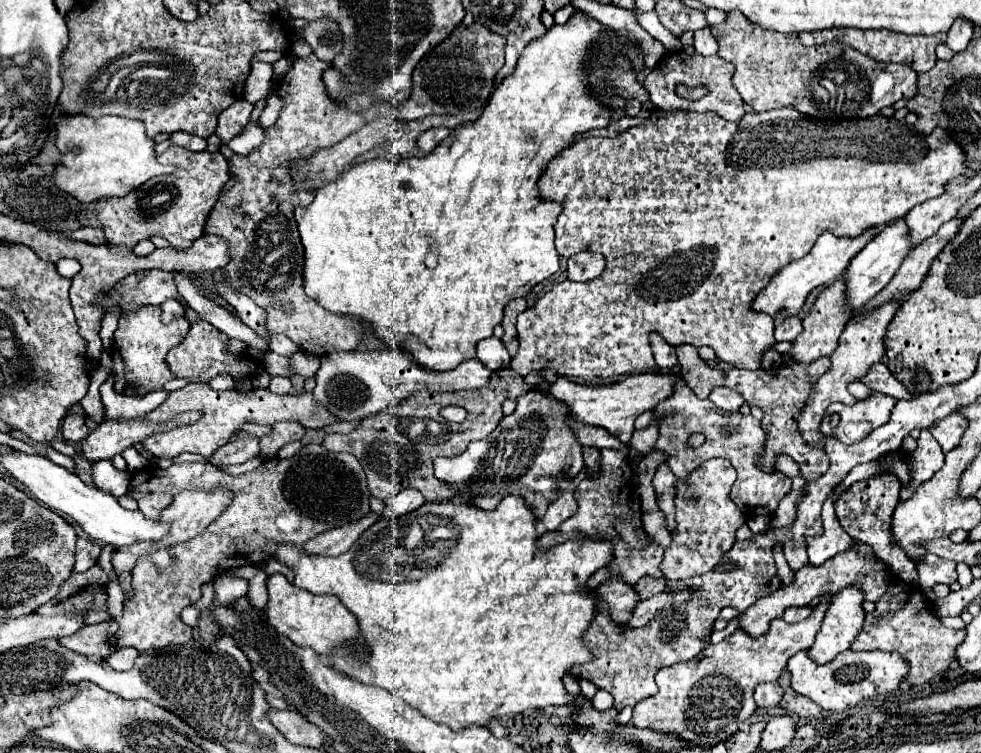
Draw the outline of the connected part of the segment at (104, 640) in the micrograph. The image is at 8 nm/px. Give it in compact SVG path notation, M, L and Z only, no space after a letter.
M104 621L96 625L86 625L74 635L60 637L58 643L86 657L96 655L96 657L106 659L116 645L116 631L118 631L116 621Z

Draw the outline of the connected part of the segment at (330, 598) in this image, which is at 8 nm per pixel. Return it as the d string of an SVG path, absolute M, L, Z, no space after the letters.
M284 575L268 577L268 623L298 645L312 647L316 653L332 655L334 647L342 647L358 637L358 619L334 595L312 595L288 583Z

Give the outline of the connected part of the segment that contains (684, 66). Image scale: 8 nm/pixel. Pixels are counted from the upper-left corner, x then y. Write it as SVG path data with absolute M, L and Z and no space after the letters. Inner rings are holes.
M672 51L666 53L660 63L646 75L644 87L650 93L650 101L664 111L676 111L676 109L686 109L686 111L714 111L720 117L726 117L728 121L738 121L744 115L744 101L738 99L738 93L732 85L732 71L734 67L726 61L722 61L718 55L704 56L700 53L684 53L684 51ZM678 85L686 87L706 87L706 95L698 101L686 101L684 97L678 97L676 87Z

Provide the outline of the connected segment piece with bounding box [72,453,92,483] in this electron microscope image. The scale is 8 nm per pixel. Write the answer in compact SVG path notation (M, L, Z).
M76 453L72 459L76 461L76 473L82 477L82 481L92 483L92 477L90 477L90 463L88 463L82 455L78 455L78 453Z

